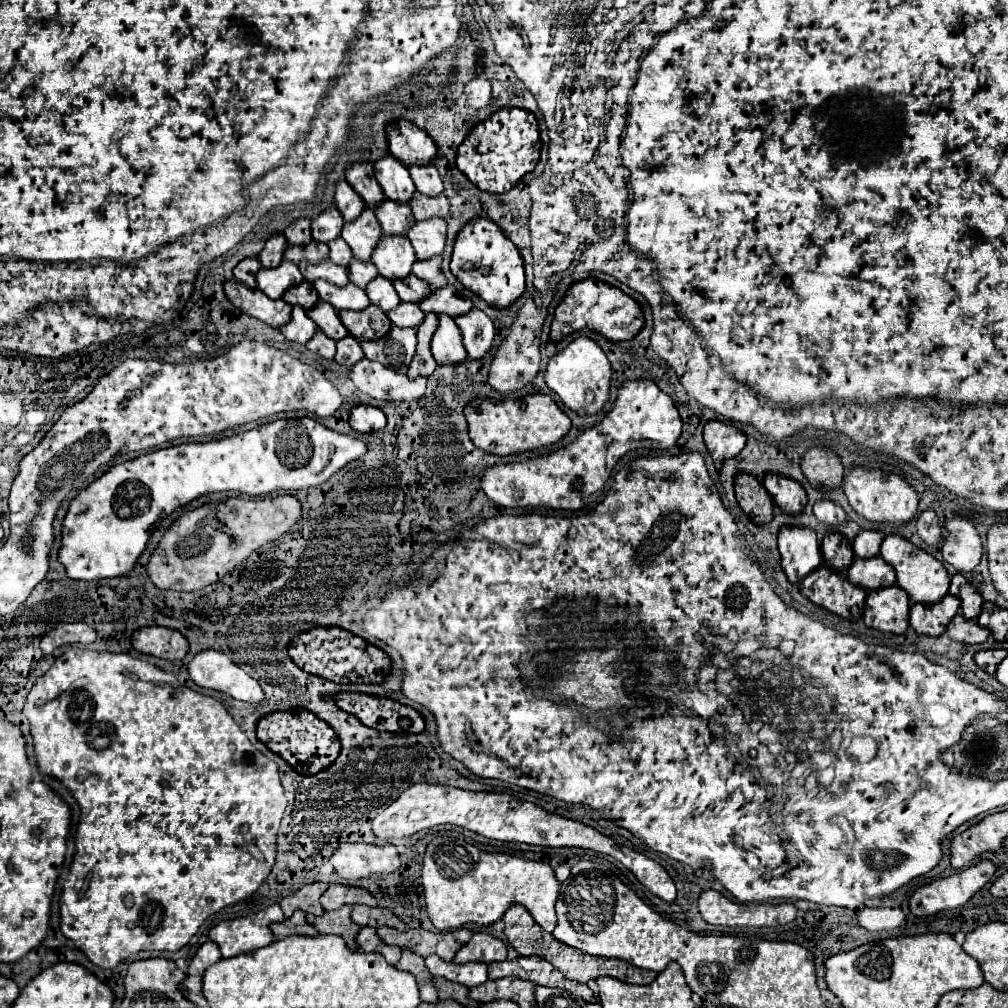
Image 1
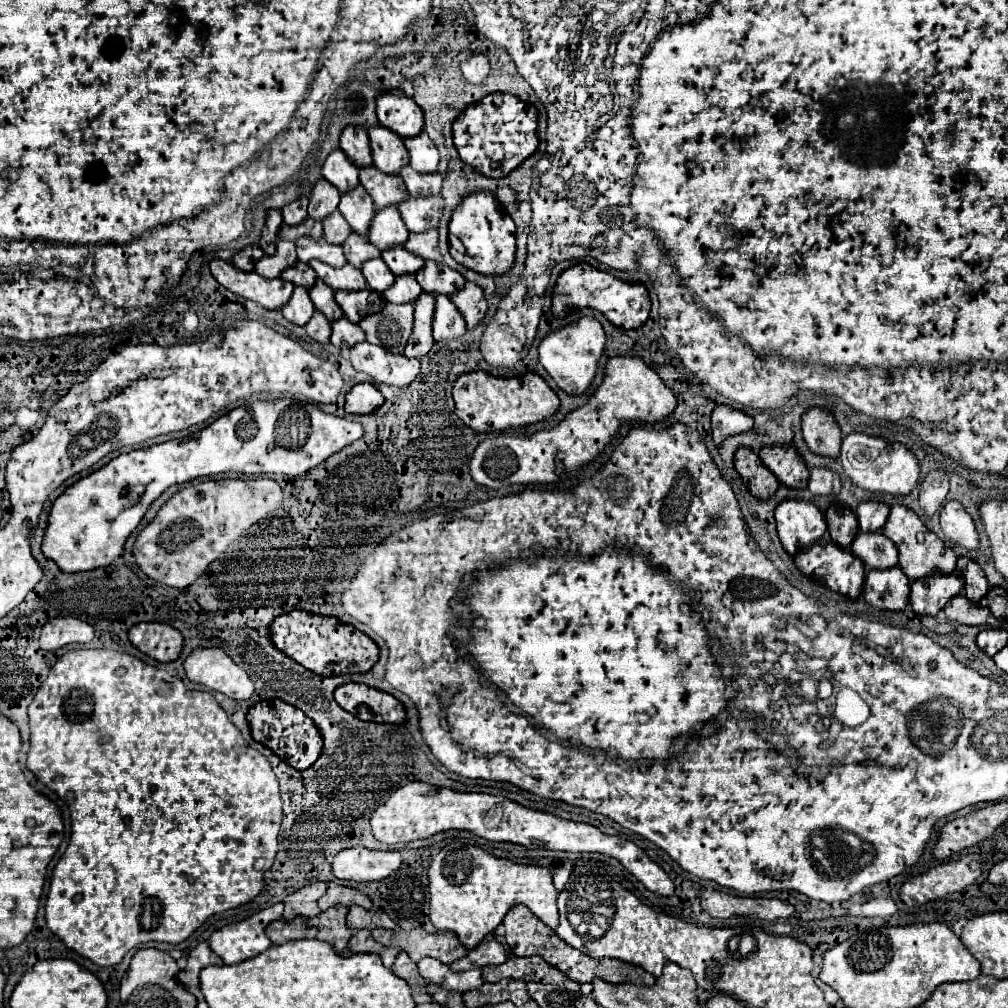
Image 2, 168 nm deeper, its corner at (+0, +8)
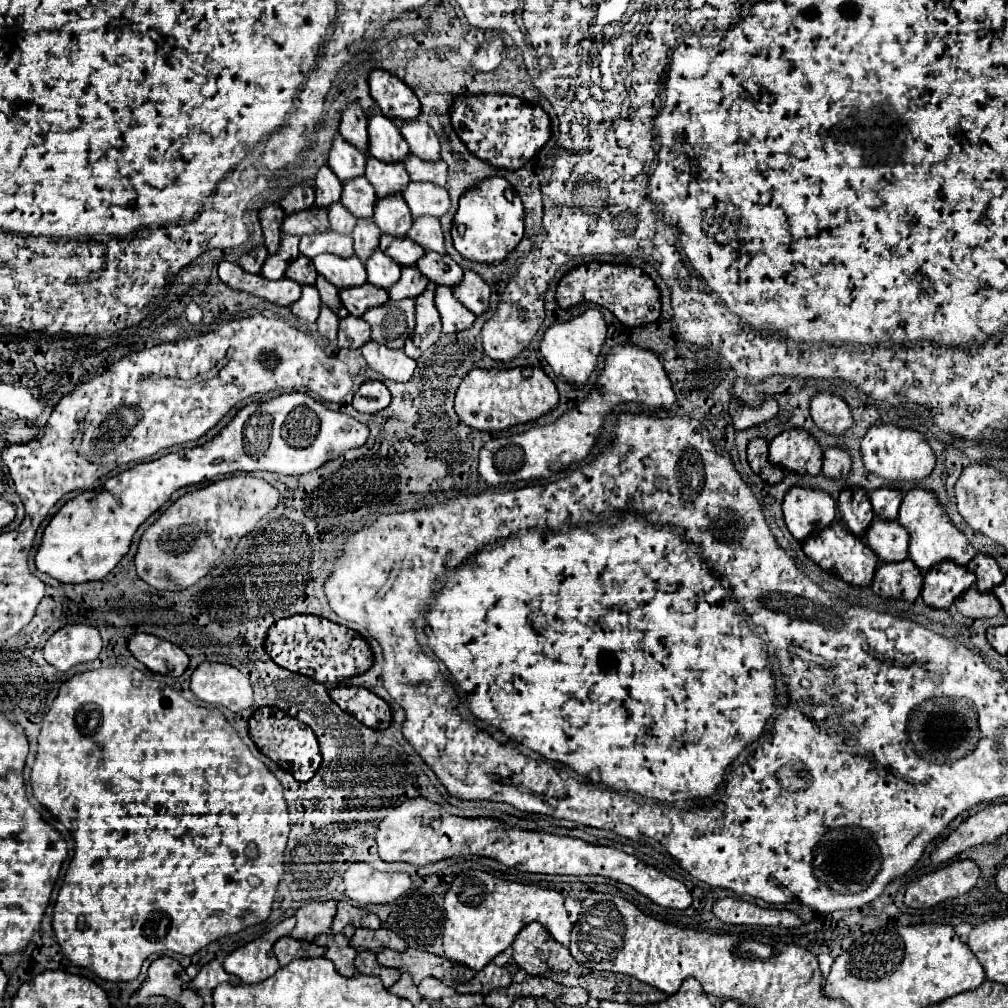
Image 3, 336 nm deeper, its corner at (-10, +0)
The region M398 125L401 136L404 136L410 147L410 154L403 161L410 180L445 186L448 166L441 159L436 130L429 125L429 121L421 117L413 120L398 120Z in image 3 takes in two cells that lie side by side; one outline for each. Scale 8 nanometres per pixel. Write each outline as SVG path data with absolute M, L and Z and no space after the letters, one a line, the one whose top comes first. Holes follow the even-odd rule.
M418 117L413 120L398 120L398 125L412 154L429 161L441 159L438 134L429 125L429 121Z
M410 151L403 161L412 182L432 182L445 186L447 184L447 168L448 166L442 159L429 161L415 156Z

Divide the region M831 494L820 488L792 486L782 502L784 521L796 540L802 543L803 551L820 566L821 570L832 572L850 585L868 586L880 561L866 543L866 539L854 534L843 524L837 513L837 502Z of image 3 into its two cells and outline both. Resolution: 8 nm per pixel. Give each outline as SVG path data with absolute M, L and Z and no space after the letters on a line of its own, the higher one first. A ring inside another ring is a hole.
M792 486L786 491L783 518L793 538L803 542L838 518L837 502L832 497L820 488Z
M840 518L834 519L829 526L811 534L811 536L808 536L801 543L805 554L817 566L820 566L821 570L838 575L839 578L849 582L850 585L860 587L871 585L876 567L880 563L879 558L868 543L866 543L866 539L851 532Z

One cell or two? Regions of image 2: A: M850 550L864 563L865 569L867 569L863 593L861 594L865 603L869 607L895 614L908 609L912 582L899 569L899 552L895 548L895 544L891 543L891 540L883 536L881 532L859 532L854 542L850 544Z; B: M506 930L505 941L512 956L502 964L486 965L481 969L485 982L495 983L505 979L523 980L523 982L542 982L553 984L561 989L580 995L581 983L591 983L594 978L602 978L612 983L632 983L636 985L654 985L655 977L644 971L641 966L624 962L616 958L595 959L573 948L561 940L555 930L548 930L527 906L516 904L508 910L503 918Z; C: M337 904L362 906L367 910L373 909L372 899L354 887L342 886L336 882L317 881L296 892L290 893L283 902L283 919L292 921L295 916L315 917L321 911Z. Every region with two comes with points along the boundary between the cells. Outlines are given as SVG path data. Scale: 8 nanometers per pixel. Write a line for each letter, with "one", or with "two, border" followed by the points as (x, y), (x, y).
A: two, border (897, 565), (887, 569), (870, 569), (867, 571)
B: two, border (513, 955), (529, 956), (538, 954), (570, 978), (576, 979), (580, 983)
C: two, border (327, 883), (325, 892), (317, 900), (317, 906), (321, 910)

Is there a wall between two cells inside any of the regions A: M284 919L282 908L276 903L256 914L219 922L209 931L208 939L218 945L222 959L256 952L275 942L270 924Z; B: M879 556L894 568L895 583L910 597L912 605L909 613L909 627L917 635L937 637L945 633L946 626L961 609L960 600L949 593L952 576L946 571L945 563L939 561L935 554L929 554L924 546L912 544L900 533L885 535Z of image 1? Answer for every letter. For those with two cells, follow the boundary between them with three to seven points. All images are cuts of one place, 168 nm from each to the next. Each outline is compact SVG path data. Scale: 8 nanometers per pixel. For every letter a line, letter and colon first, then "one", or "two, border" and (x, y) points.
A: one
B: two, border (948, 593), (933, 603), (914, 602), (912, 604)

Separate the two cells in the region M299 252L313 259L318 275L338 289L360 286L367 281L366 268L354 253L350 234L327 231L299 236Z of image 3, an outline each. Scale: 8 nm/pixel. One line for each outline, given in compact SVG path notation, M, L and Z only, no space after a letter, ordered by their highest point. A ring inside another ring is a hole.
M334 231L299 236L299 252L310 259L326 253L345 257L355 255L352 235Z
M320 254L315 256L313 264L318 275L324 276L336 288L350 288L360 286L367 281L366 268L358 256L335 256L334 254Z

